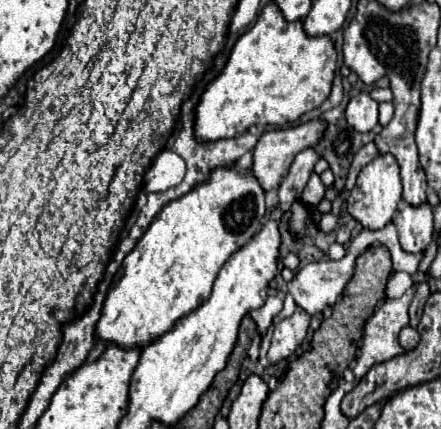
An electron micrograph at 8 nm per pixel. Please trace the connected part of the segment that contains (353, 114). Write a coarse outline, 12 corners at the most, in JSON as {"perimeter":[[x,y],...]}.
{"perimeter":[[367,92],[349,100],[345,118],[357,132],[377,124],[377,102]]}

